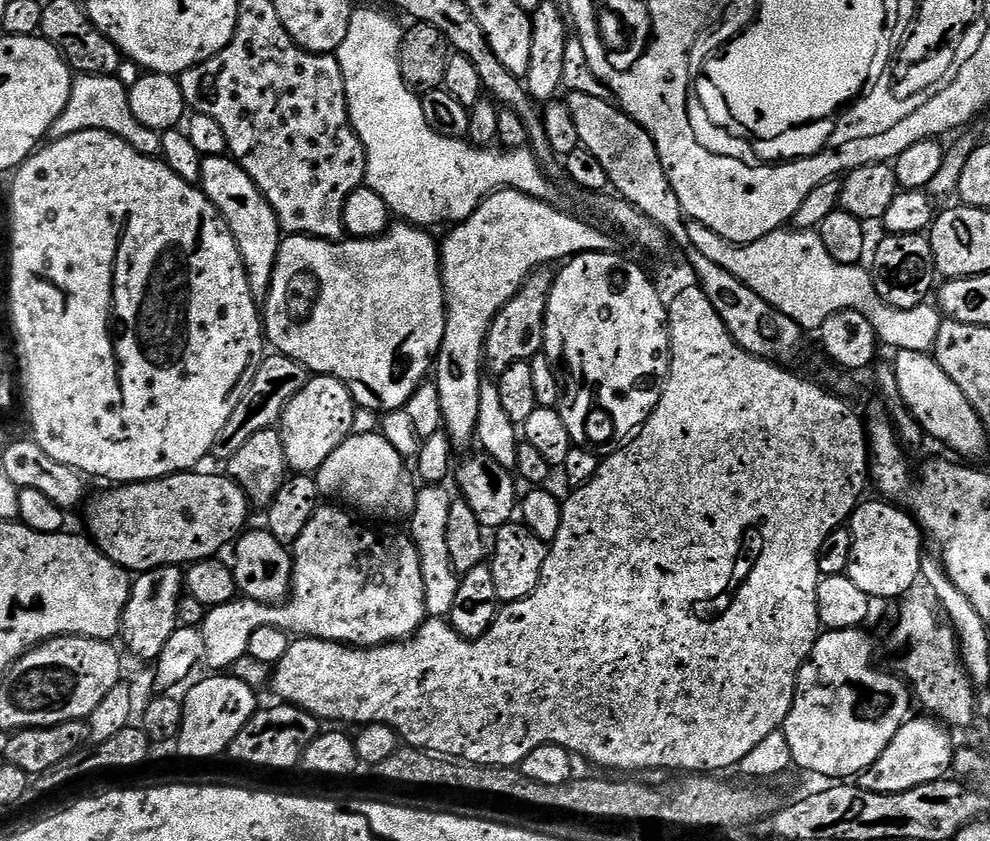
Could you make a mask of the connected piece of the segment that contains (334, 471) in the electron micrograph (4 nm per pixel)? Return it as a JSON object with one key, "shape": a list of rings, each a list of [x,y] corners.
{"shape":[[[374,430],[374,432],[364,432],[361,436],[359,434],[349,436],[342,442],[342,446],[338,446],[338,450],[334,450],[334,454],[330,454],[330,458],[326,458],[326,462],[322,462],[322,466],[314,475],[321,497],[328,499],[329,496],[332,499],[329,501],[339,502],[352,510],[361,508],[364,512],[373,512],[376,516],[396,520],[399,516],[411,517],[412,512],[416,509],[418,488],[417,485],[412,485],[414,476],[410,468],[410,473],[408,473],[407,466],[409,468],[406,460],[398,454],[398,451],[394,450],[394,446],[379,431]]]}

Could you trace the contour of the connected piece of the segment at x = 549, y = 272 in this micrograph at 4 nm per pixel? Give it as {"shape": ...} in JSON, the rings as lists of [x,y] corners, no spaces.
{"shape":[[[541,266],[524,279],[524,285],[506,302],[506,306],[492,320],[488,327],[486,341],[486,368],[493,374],[505,372],[509,364],[523,360],[531,361],[532,357],[544,351],[544,323],[548,295],[552,289],[554,272],[551,267]]]}

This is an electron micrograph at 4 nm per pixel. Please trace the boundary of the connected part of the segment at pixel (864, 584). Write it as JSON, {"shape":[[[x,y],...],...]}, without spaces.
{"shape":[[[865,499],[857,504],[856,511],[850,517],[852,545],[846,574],[850,582],[854,582],[854,586],[858,586],[858,590],[862,590],[862,594],[866,594],[873,601],[899,601],[907,597],[907,592],[915,586],[916,580],[918,584],[921,579],[922,529],[903,507],[887,499],[879,499]]]}

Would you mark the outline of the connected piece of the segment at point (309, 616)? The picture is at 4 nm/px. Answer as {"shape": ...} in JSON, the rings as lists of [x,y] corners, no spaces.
{"shape":[[[321,506],[306,530],[291,545],[292,590],[281,604],[263,604],[257,600],[237,598],[217,608],[207,609],[202,625],[205,636],[206,664],[212,670],[228,670],[238,658],[248,655],[250,634],[262,626],[274,626],[296,638],[313,636],[319,640],[333,640],[350,644],[354,648],[377,648],[405,640],[429,619],[428,595],[430,589],[422,578],[422,562],[411,535],[379,532],[376,528],[363,528],[351,511],[340,506]]]}

